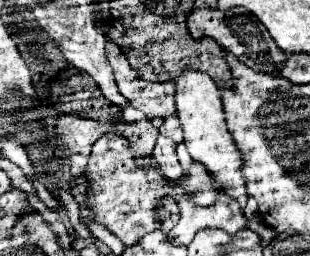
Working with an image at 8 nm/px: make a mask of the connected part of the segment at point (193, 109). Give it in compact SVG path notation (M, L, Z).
M193 70L183 72L175 82L177 82L177 94L175 94L177 118L185 132L187 152L191 154L193 160L203 164L203 168L209 174L213 174L213 188L233 196L241 204L241 210L245 210L249 194L245 190L245 180L243 180L241 152L237 150L233 136L227 130L223 104L221 104L221 92L217 84L207 74L193 72Z

